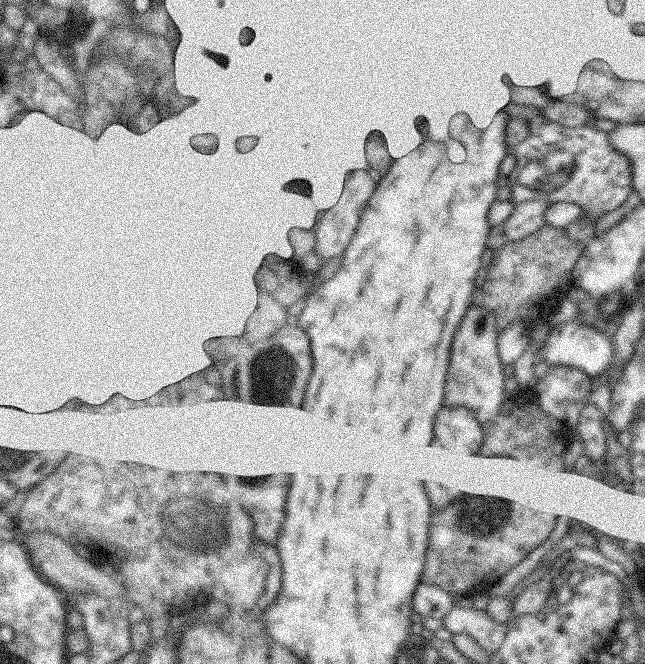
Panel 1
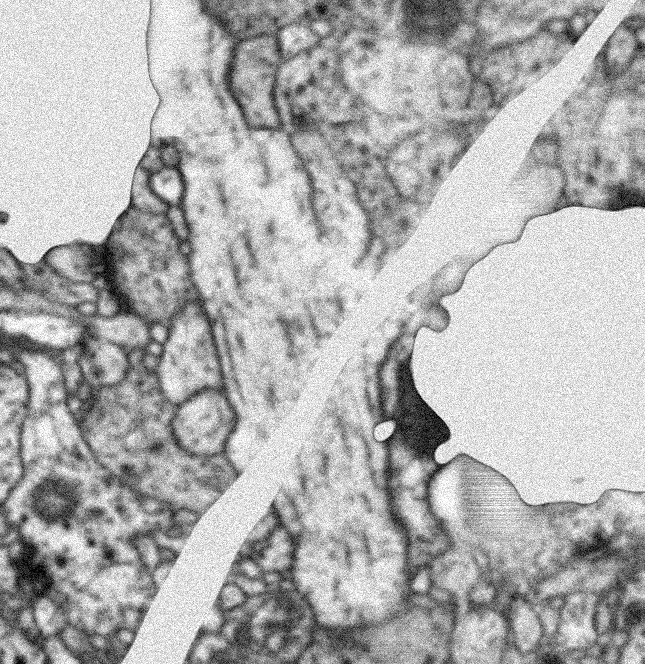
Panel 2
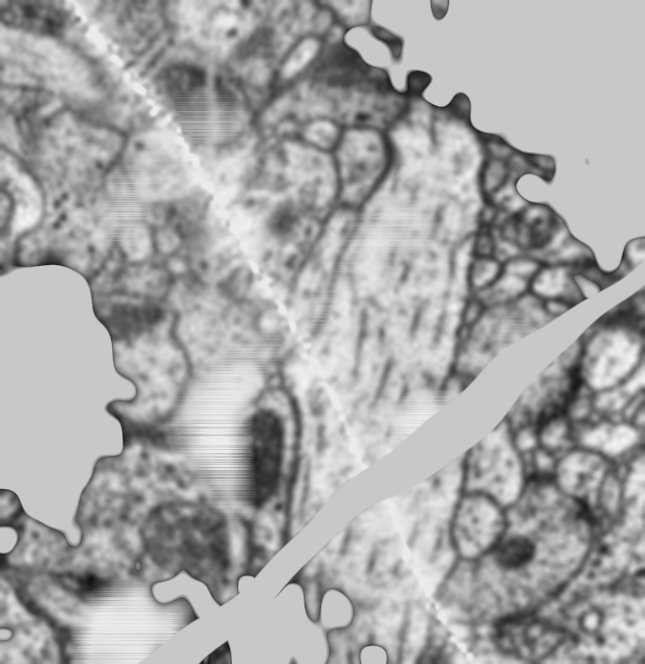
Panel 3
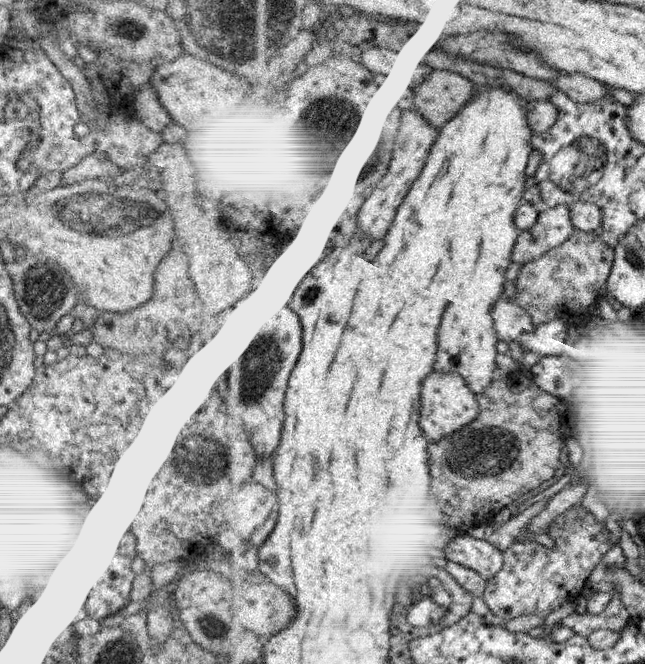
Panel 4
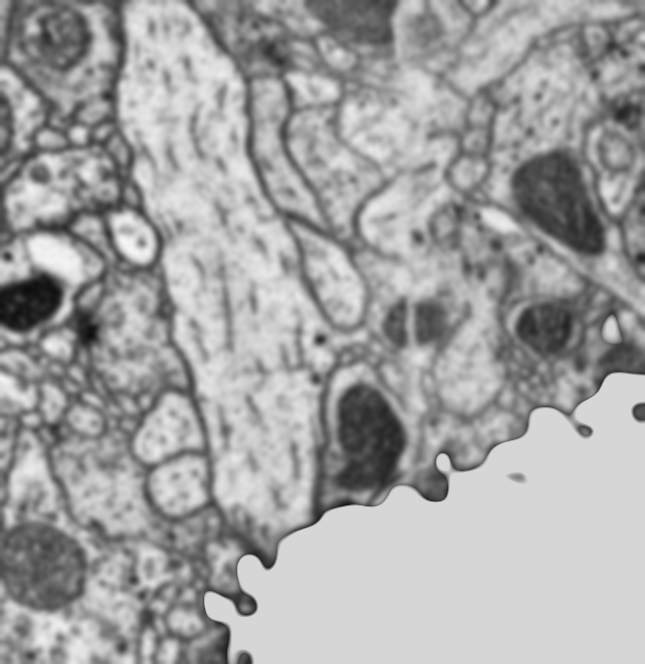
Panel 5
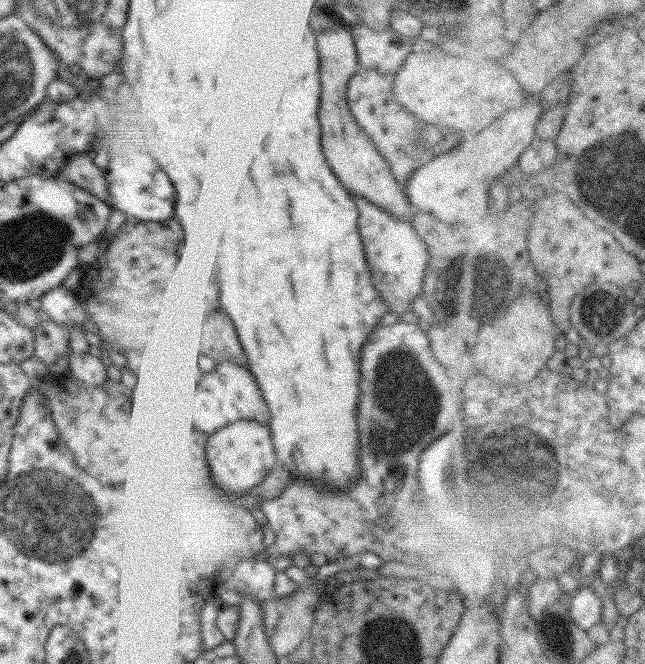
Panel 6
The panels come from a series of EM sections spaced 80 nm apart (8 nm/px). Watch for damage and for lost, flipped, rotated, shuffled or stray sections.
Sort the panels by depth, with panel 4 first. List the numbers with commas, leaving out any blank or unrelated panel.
4, 1, 3, 2, 5, 6

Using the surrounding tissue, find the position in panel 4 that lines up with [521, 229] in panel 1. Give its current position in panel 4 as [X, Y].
[552, 234]

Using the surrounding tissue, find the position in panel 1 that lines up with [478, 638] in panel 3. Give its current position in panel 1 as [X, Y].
[451, 603]

